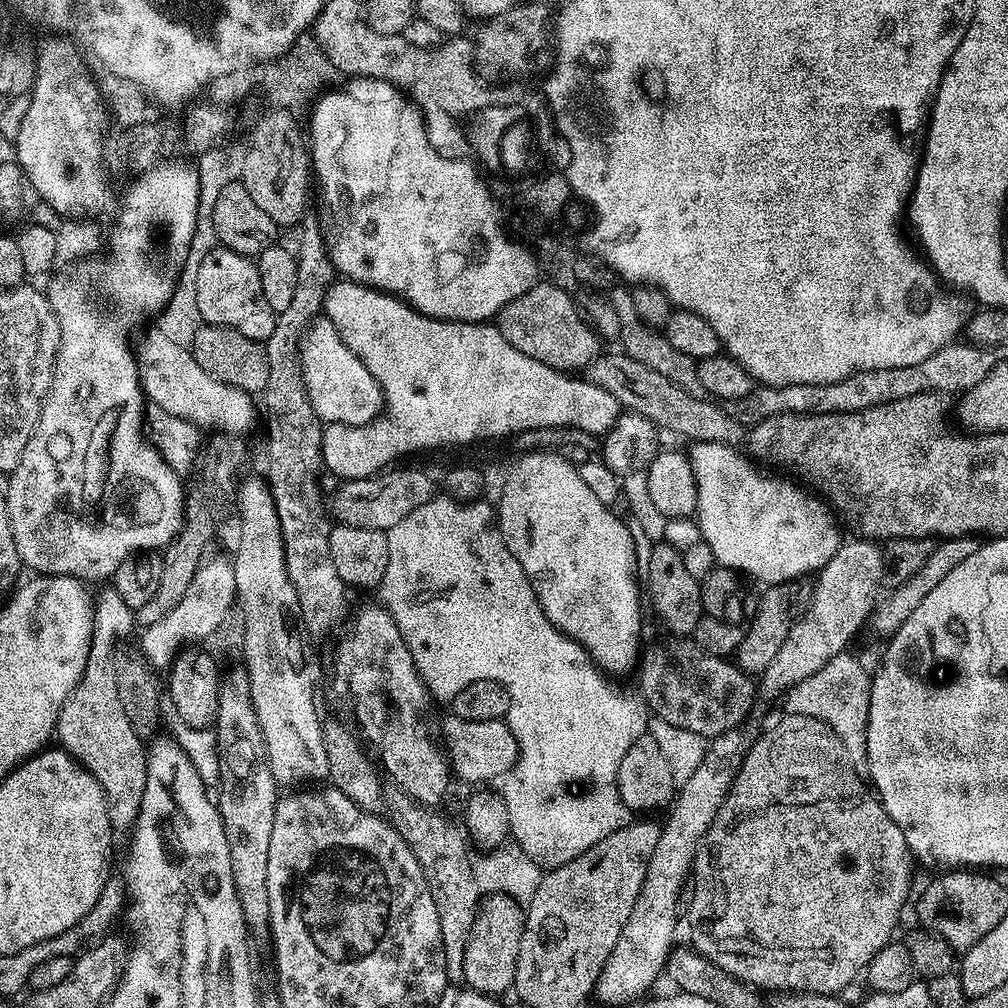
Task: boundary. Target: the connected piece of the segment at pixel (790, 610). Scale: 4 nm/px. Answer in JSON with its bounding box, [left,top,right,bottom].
[734,578,813,674]

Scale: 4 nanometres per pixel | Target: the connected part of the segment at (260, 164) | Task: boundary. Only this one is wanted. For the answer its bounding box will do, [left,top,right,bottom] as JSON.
[243,108,310,230]

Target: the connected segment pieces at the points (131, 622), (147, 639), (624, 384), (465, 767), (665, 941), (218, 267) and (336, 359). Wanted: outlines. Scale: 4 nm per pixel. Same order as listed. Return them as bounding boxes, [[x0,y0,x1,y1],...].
[[54,590,148,830],[139,556,237,670],[586,350,746,445],[438,714,520,786],[594,730,750,1004],[197,246,277,342],[300,314,384,426]]

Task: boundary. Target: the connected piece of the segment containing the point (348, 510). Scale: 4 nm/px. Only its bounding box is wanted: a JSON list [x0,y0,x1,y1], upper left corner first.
[335,468,437,533]

